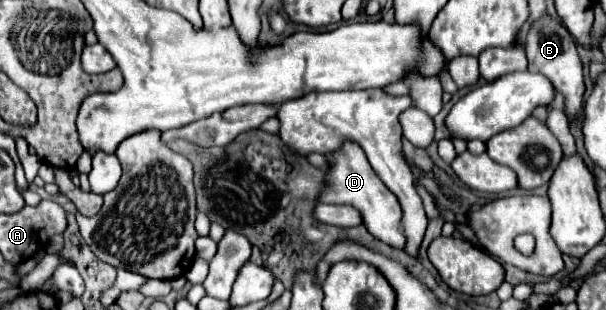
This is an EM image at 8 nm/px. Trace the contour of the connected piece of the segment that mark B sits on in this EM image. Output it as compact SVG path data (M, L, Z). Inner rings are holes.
M541 18L533 24L527 36L527 58L529 58L529 70L545 74L557 92L565 96L565 116L569 124L583 126L583 94L585 94L585 82L583 82L583 66L577 56L577 48L573 42L573 36L557 24L553 18Z

